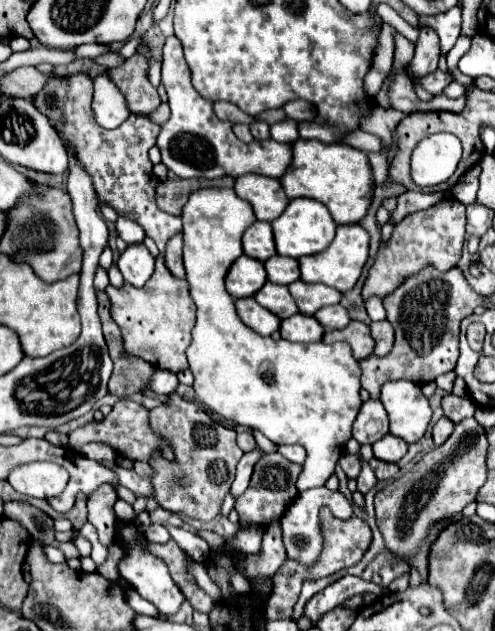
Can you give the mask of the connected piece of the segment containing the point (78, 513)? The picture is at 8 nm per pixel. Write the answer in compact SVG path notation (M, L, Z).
M78 494L78 500L76 500L76 506L64 514L66 520L72 522L72 526L76 530L80 530L84 526L84 522L88 522L88 512L86 512L86 496L84 494Z

